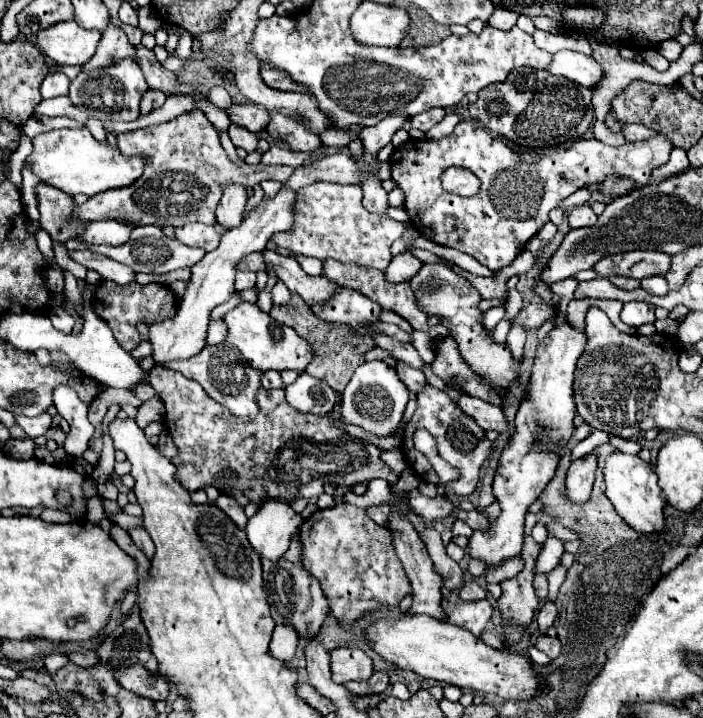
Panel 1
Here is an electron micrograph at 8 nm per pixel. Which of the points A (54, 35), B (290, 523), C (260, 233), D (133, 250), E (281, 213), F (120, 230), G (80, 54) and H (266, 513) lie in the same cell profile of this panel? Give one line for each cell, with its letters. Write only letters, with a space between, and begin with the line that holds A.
A G
B H
C E
D
F

